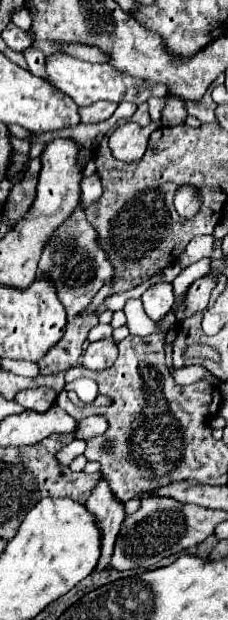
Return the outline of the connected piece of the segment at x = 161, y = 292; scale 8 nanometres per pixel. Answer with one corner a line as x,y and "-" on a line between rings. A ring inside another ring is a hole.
156,282
156,284
152,284
142,294
142,302
144,302
146,314
154,322
158,322
160,318
164,318
166,312
170,312
170,308
174,304
174,288
172,288
172,282

